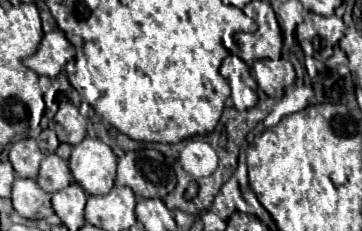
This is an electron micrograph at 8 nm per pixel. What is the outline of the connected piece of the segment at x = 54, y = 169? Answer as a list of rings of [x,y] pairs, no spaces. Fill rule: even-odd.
[[[48,154],[44,156],[42,164],[40,164],[40,174],[36,178],[36,182],[40,184],[40,188],[44,188],[46,192],[58,192],[62,188],[66,188],[72,182],[72,174],[68,164],[56,156],[56,154]]]

